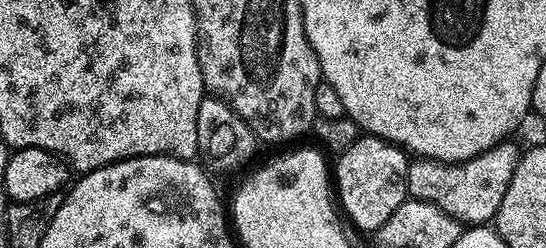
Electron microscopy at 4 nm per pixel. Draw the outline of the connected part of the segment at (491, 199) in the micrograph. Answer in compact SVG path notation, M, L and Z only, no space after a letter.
M512 140L497 142L486 152L465 162L439 162L433 158L416 156L409 161L406 172L408 192L413 198L442 208L442 212L454 216L462 224L488 224L496 217L502 204L502 196L506 196L506 188L510 188L510 180L514 180L514 172L520 164L521 157L521 147L516 147Z

